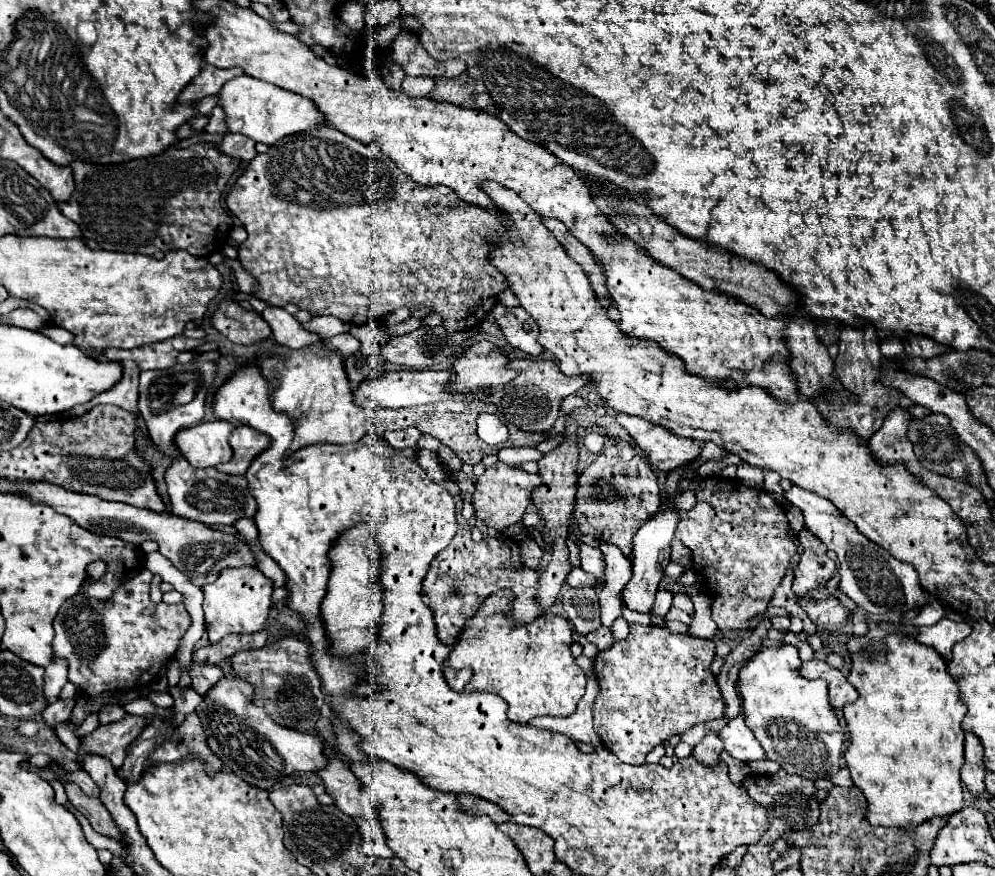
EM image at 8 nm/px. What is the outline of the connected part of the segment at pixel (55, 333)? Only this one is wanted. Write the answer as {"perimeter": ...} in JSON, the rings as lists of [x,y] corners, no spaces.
{"perimeter":[[[49,327],[49,329],[43,329],[41,331],[43,335],[47,335],[47,337],[51,337],[53,341],[57,341],[57,343],[67,343],[67,345],[71,345],[73,341],[75,341],[75,335],[71,333],[71,331],[67,331],[67,329],[63,329],[63,327]]]}

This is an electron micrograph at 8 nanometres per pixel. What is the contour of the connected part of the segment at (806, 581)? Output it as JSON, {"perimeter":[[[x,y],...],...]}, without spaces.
{"perimeter":[[[805,527],[801,529],[801,545],[805,549],[797,569],[795,569],[795,581],[793,581],[793,589],[797,595],[807,595],[809,589],[829,581],[833,577],[835,571],[835,561],[831,561],[825,553],[827,547],[813,537]]]}

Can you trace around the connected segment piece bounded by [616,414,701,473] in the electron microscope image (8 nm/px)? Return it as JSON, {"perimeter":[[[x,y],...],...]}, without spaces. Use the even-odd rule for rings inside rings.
{"perimeter":[[[618,414],[616,420],[635,439],[649,463],[659,471],[669,473],[669,469],[677,469],[701,453],[699,441],[677,437],[675,433],[669,433],[669,429],[661,429],[661,425],[626,414]]]}

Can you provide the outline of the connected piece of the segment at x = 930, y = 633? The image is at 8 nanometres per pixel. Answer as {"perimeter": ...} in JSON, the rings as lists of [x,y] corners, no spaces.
{"perimeter":[[[943,617],[935,623],[935,627],[929,627],[929,629],[923,629],[919,633],[919,641],[923,645],[929,645],[929,647],[935,647],[945,659],[951,657],[951,647],[965,639],[967,633],[971,633],[971,627],[967,623],[955,623],[951,621],[949,617]]]}

